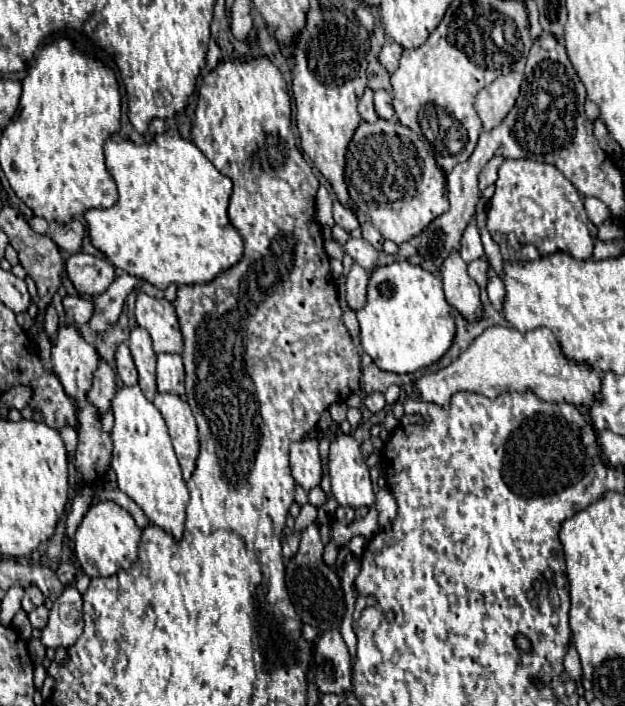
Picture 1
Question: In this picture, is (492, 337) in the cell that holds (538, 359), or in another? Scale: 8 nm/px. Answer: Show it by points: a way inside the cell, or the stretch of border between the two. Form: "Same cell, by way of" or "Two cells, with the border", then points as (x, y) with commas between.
Same cell, by way of (530, 362)

